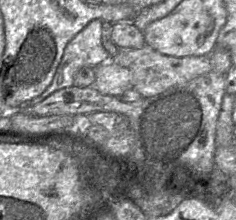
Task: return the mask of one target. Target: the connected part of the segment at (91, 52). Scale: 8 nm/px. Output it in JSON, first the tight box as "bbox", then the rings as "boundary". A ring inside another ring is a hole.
{"bbox":[29,20,111,104],"boundary":[[[92,20],[70,40],[50,85],[29,104],[41,102],[53,92],[73,86],[75,74],[80,68],[98,66],[111,60],[101,42],[102,23],[101,20]]]}

